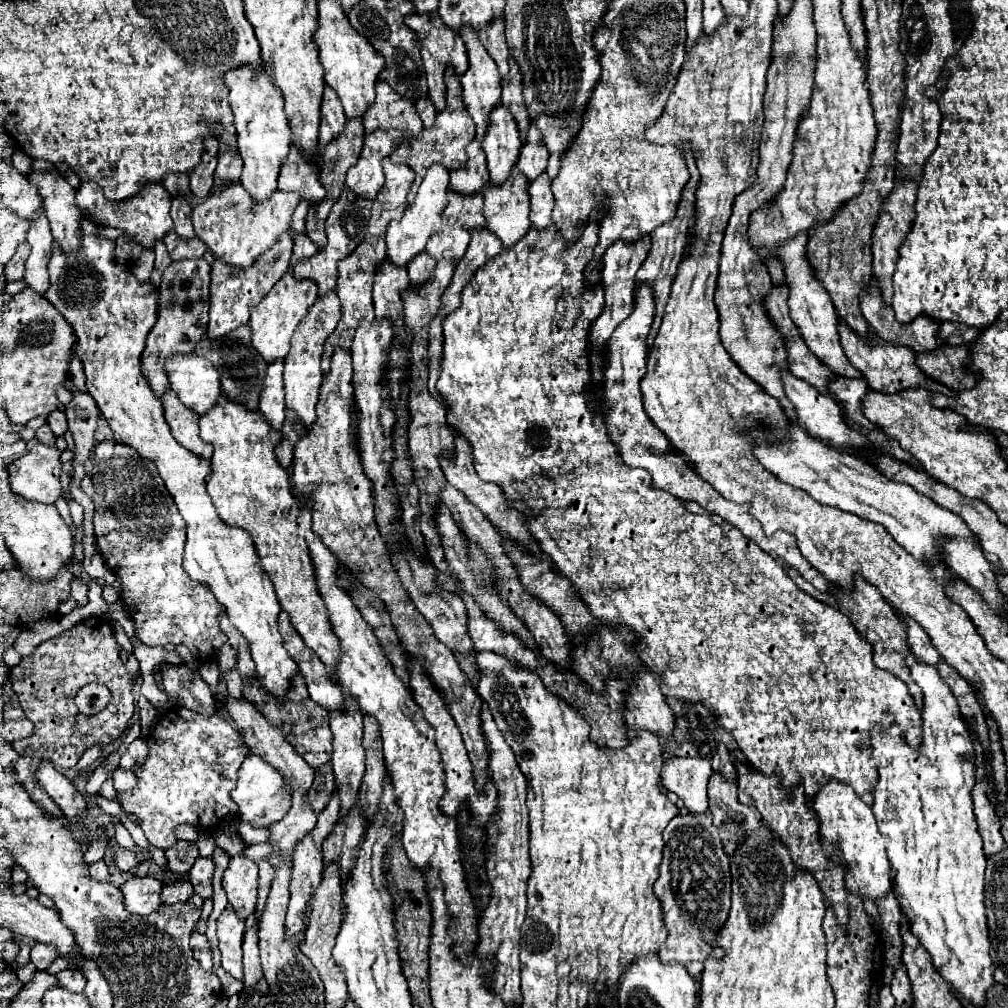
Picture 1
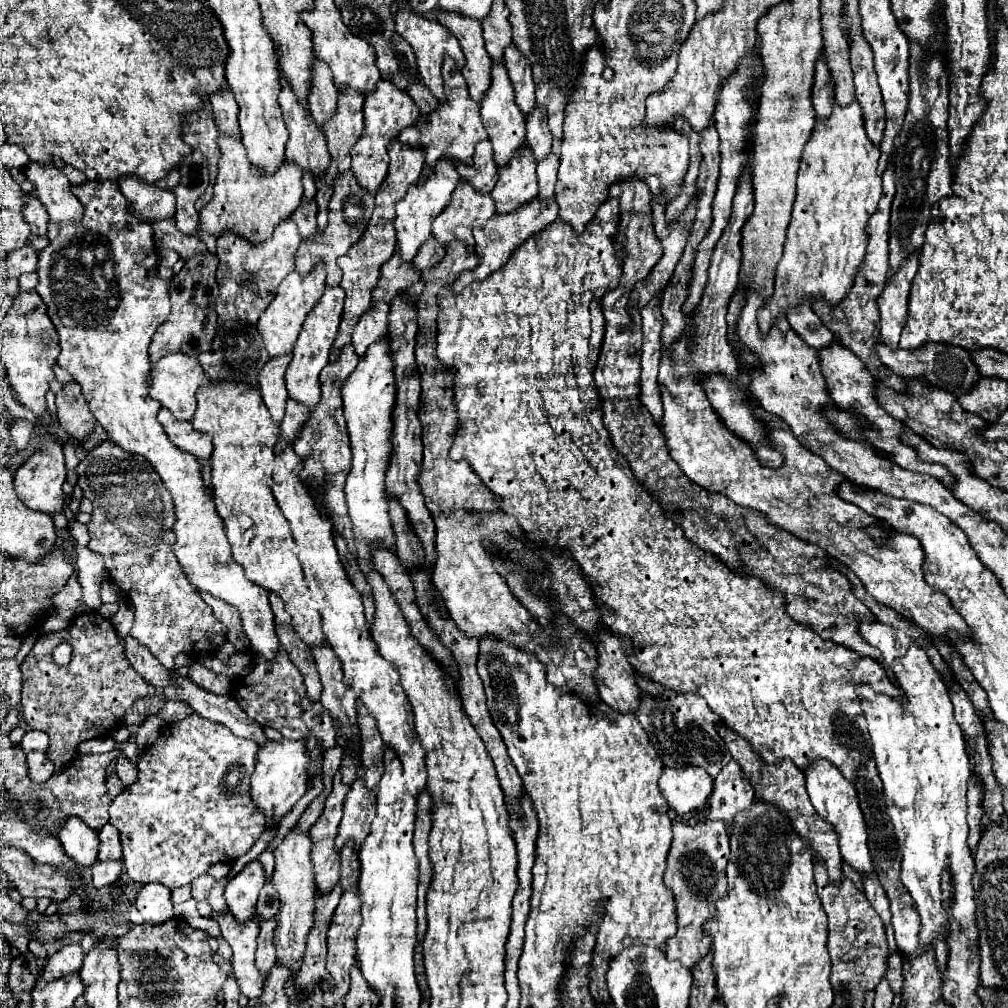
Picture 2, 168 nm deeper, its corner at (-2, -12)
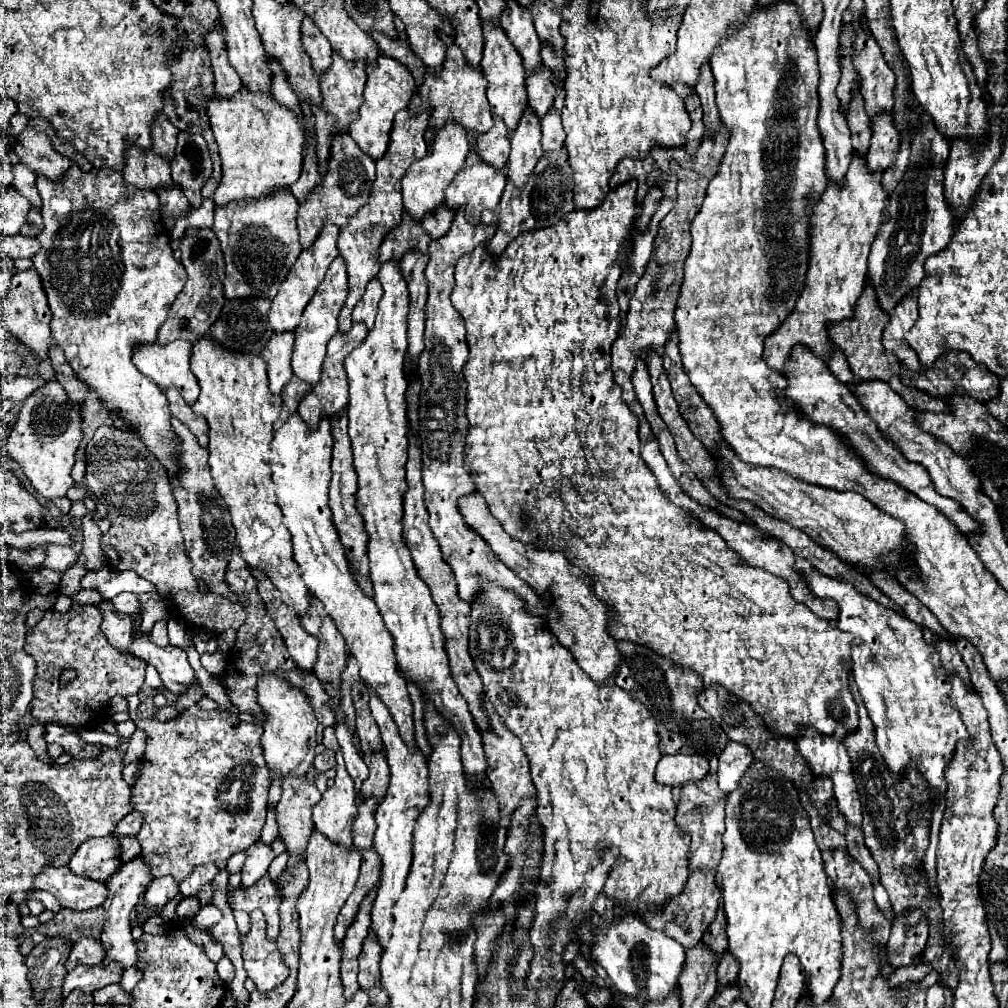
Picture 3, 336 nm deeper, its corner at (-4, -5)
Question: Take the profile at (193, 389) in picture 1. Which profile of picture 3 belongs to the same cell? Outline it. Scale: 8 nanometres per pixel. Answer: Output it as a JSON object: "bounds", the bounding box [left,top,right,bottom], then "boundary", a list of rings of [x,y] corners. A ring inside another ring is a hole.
{"bounds":[133,341,199,405],"boundary":[[[175,341],[167,345],[159,343],[141,343],[133,349],[135,367],[151,377],[159,387],[177,387],[181,395],[193,405],[199,397],[197,377],[189,369],[191,343]]]}

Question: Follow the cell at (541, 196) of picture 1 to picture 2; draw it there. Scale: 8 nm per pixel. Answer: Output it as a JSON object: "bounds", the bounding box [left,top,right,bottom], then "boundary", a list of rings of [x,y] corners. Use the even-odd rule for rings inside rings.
{"bounds":[537,154,559,204],"boundary":[[[549,154],[549,158],[541,164],[537,164],[537,178],[539,178],[539,202],[549,204],[555,196],[555,182],[557,182],[557,166],[559,166],[559,156]]]}

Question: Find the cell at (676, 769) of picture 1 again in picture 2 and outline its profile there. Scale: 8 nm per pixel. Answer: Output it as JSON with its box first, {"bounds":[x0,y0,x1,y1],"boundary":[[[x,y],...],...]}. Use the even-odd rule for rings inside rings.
{"bounds":[659,766,713,818],"boundary":[[[697,766],[685,770],[665,768],[663,776],[659,778],[659,790],[679,816],[691,812],[695,818],[699,818],[705,814],[707,798],[713,790],[713,780]]]}

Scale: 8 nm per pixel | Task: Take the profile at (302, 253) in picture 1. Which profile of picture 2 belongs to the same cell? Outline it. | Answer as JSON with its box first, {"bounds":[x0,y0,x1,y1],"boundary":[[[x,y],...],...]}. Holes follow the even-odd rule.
{"bounds":[293,202,317,238],"boundary":[[[301,202],[301,206],[297,208],[297,214],[293,214],[293,222],[297,224],[301,238],[313,238],[315,236],[315,232],[317,232],[315,214],[317,214],[315,202]]]}

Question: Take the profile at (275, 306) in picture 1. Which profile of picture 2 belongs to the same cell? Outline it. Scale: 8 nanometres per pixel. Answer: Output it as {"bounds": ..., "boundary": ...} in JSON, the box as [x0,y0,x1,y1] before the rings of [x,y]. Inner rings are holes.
{"bounds":[257,270,325,356],"boundary":[[[313,270],[313,274],[307,274],[305,278],[299,278],[295,272],[289,274],[289,278],[285,278],[279,284],[275,300],[267,306],[267,310],[257,320],[257,330],[263,338],[269,356],[281,356],[293,350],[293,344],[301,332],[301,324],[307,318],[307,314],[313,310],[317,300],[321,298],[323,290],[325,290],[325,270]]]}

